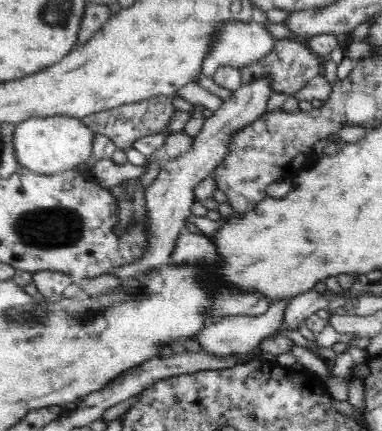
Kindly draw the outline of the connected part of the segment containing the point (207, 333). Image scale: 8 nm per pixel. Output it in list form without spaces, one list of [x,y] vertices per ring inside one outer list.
[[[289,298],[277,300],[270,305],[270,308],[264,314],[258,314],[258,316],[226,316],[226,318],[216,319],[216,323],[206,324],[198,332],[198,336],[194,338],[194,341],[202,346],[202,351],[206,354],[213,354],[222,358],[226,358],[226,356],[241,356],[243,360],[250,361],[254,358],[259,358],[258,354],[252,354],[252,352],[254,352],[256,346],[260,345],[263,339],[272,335],[283,335],[286,339],[290,339],[294,345],[315,350],[315,353],[324,360],[335,360],[336,354],[332,348],[320,348],[315,340],[310,341],[303,338],[299,330],[289,330],[286,327],[285,309],[289,302]]]

